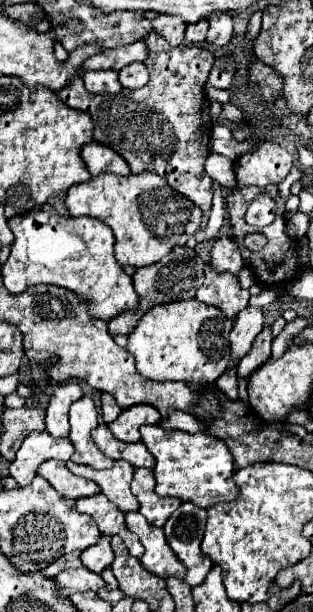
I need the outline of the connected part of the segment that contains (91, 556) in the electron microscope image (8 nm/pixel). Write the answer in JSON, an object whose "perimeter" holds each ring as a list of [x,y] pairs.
{"perimeter":[[[99,537],[97,545],[91,545],[89,549],[85,549],[81,553],[81,561],[87,569],[95,571],[95,573],[101,573],[105,567],[109,567],[113,563],[113,551],[111,551],[111,545],[109,545],[109,539],[111,537]]]}

